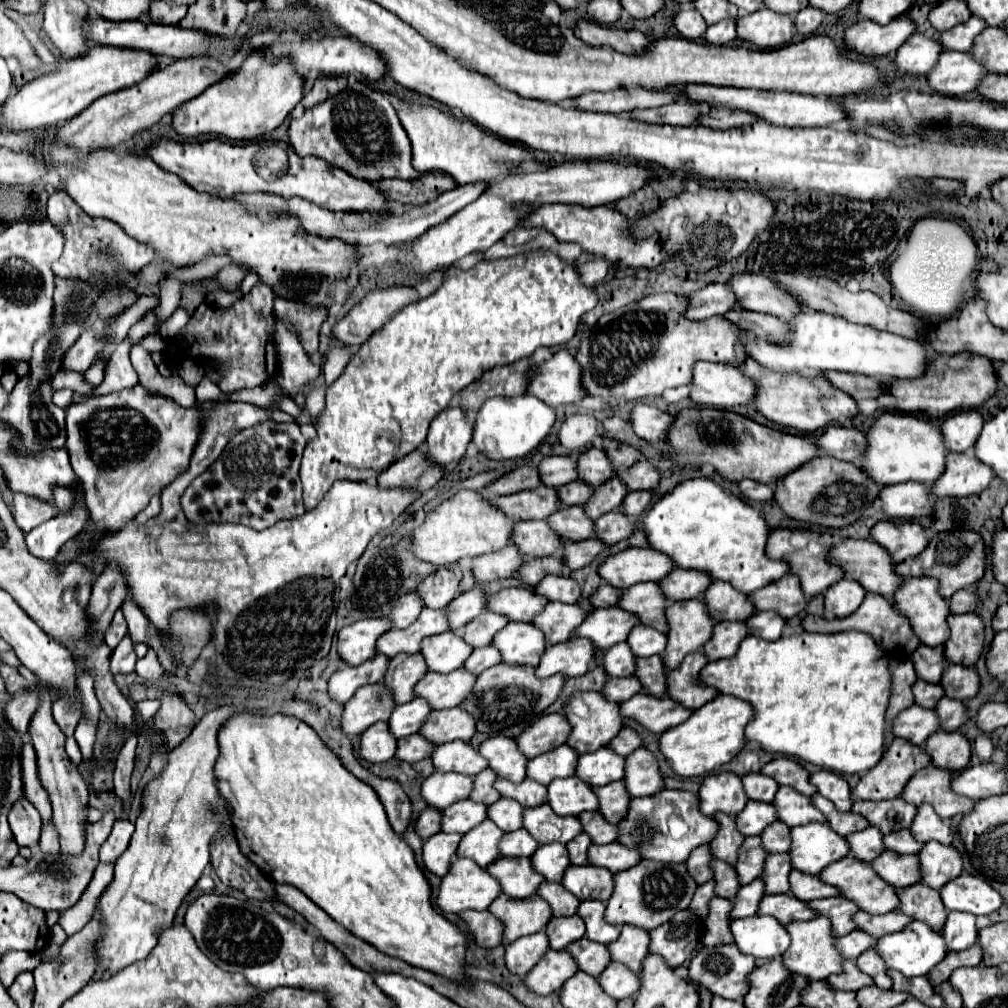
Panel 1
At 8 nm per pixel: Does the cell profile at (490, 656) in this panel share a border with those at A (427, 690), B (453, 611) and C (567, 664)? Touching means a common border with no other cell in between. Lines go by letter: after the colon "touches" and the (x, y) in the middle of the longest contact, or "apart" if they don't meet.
A: touches (468, 672)
B: apart
C: apart

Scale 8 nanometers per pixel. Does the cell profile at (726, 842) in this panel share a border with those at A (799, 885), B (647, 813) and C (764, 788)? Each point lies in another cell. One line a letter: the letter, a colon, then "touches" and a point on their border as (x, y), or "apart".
A: apart
B: touches (715, 831)
C: apart

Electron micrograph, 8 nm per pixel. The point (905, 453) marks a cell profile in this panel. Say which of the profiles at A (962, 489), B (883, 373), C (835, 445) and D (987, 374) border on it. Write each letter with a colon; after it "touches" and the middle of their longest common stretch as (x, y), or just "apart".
A: touches (943, 471)
B: apart
C: touches (864, 447)
D: touches (916, 414)

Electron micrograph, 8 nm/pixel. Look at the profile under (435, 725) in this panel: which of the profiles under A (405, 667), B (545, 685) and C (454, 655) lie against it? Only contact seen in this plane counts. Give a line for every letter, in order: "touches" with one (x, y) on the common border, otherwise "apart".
A: apart
B: touches (471, 716)
C: apart

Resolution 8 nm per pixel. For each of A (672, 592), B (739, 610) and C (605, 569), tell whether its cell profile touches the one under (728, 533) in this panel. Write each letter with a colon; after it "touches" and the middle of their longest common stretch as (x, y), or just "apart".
A: touches (695, 569)
B: touches (731, 586)
C: touches (663, 554)

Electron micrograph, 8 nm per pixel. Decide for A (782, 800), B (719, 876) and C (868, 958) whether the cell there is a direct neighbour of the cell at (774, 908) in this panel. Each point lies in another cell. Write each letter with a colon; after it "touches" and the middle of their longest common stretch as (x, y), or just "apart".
A: apart
B: apart
C: apart

